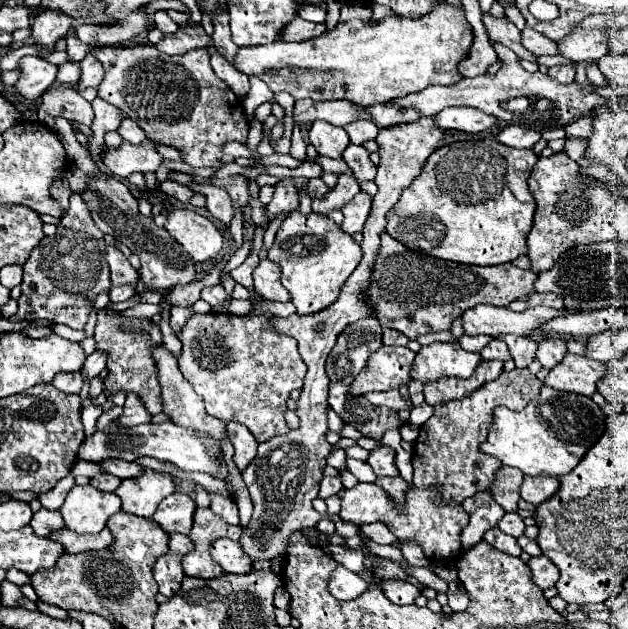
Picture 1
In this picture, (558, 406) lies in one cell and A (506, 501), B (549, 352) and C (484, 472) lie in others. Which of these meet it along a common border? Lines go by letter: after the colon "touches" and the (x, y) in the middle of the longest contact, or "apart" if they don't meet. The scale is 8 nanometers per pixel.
A: touches (516, 467)
B: apart
C: touches (492, 424)

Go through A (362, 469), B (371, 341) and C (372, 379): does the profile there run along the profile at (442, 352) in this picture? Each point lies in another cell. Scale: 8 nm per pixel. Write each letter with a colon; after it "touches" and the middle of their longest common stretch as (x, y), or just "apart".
A: apart
B: apart
C: touches (412, 366)

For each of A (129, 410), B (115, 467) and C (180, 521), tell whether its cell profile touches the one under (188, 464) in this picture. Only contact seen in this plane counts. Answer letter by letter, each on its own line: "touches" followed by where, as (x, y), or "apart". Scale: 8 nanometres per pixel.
A: touches (130, 426)
B: touches (116, 459)
C: apart

